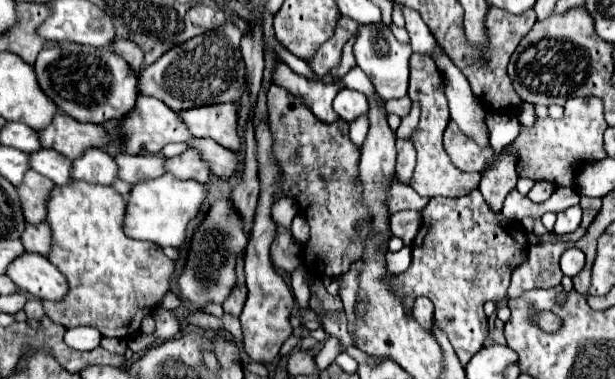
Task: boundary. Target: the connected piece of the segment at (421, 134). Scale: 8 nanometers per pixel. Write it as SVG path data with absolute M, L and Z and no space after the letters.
M414 53L410 57L409 67L408 96L414 103L420 103L420 123L412 135L414 147L418 151L418 163L416 163L412 179L410 179L410 187L418 195L424 195L424 197L436 197L436 195L460 197L460 195L454 195L454 165L442 147L442 135L444 135L444 129L450 120L448 101L443 96L444 81L442 81L442 75L428 55Z

